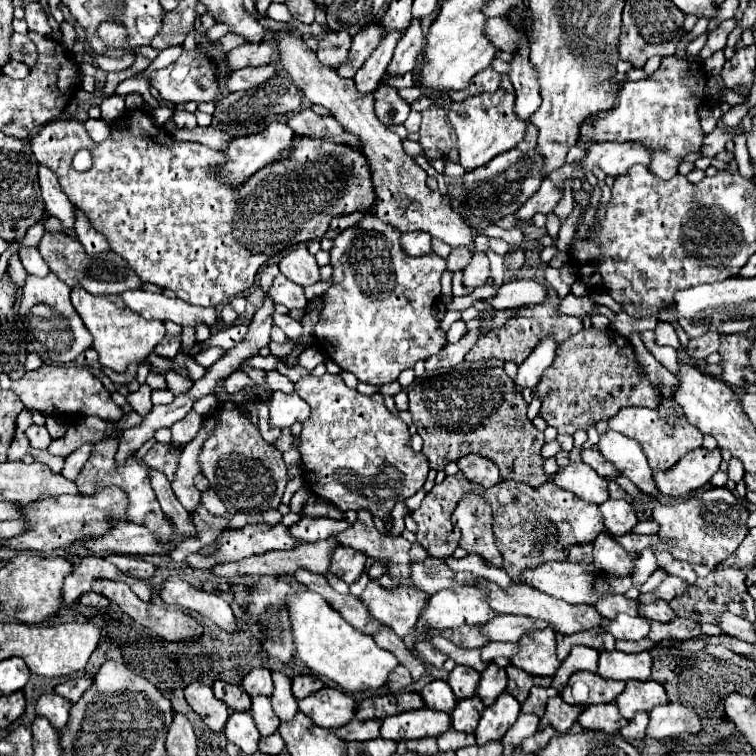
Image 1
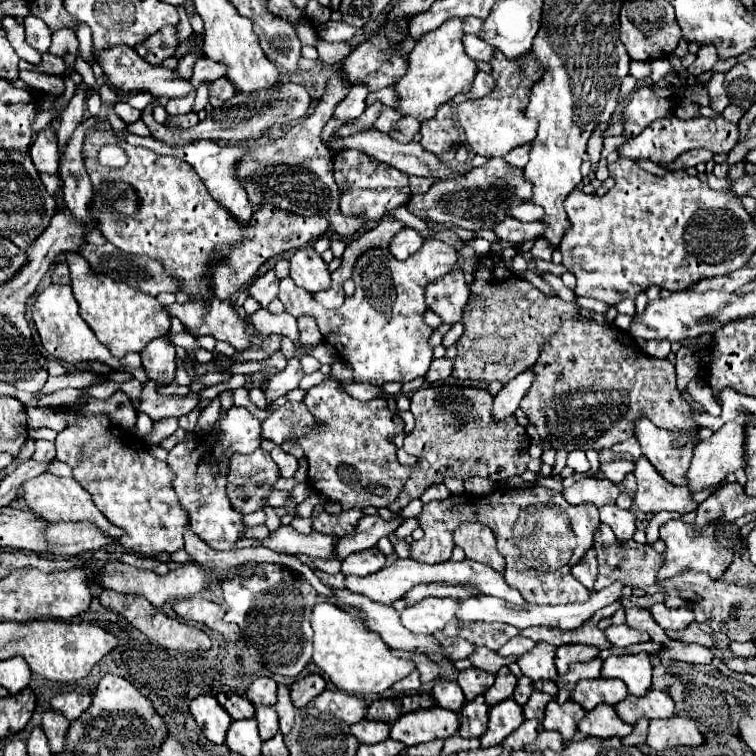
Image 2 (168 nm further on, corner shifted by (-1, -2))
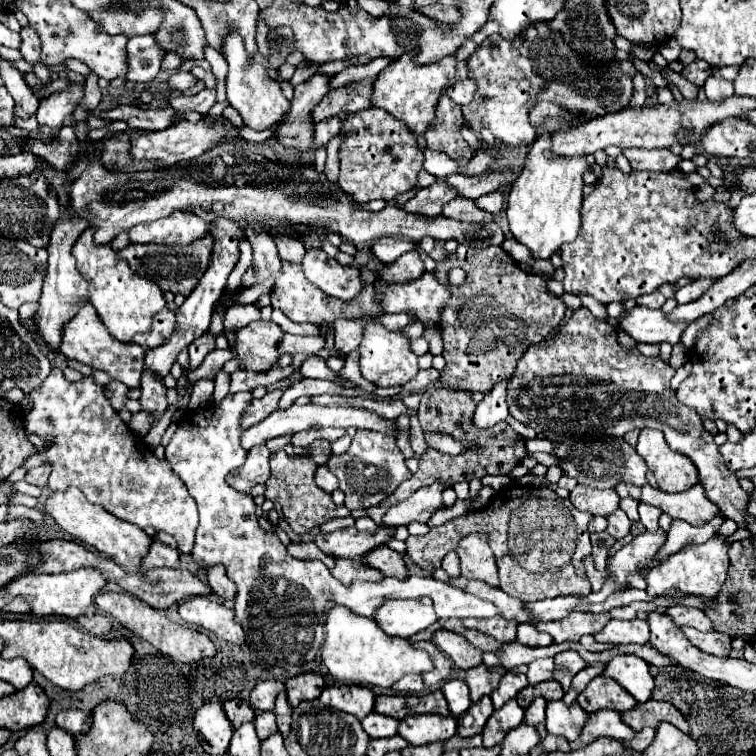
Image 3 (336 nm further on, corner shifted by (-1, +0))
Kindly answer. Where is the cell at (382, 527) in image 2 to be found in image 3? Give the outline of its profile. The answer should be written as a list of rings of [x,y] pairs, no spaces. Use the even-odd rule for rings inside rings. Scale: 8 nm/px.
[[[433,483],[429,487],[415,491],[409,499],[401,501],[399,505],[387,511],[387,515],[383,517],[383,525],[399,527],[409,525],[413,521],[427,523],[429,517],[443,507],[443,491],[449,487],[451,487],[449,483]]]

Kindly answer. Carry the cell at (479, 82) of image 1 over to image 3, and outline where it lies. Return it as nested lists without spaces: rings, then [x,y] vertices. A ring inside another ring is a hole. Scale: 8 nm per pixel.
[[[465,79],[465,81],[461,81],[461,83],[451,85],[445,93],[447,93],[455,103],[459,103],[459,105],[467,105],[467,103],[473,99],[475,83],[471,83],[471,79]]]

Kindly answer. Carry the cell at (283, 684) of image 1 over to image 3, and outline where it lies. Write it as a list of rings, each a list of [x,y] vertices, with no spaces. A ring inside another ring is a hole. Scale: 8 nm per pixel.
[[[283,693],[283,695],[277,695],[277,699],[275,699],[275,709],[273,709],[273,713],[275,713],[275,717],[277,717],[277,725],[279,725],[279,733],[283,735],[283,737],[287,737],[289,735],[289,725],[291,725],[291,705],[289,705],[289,701],[287,701],[287,695]]]

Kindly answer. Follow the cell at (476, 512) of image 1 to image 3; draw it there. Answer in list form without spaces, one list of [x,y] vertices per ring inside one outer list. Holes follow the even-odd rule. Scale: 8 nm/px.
[[[483,535],[463,537],[457,547],[457,555],[461,561],[461,575],[465,579],[477,579],[491,587],[499,587],[495,557]]]

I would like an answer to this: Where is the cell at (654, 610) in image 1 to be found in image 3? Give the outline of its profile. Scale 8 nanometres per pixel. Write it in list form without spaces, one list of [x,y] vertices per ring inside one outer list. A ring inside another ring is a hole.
[[[675,605],[675,607],[669,607],[667,613],[669,613],[669,617],[671,617],[677,625],[689,625],[689,627],[695,627],[695,629],[705,631],[705,633],[713,631],[711,619],[707,619],[707,615],[705,615],[701,609]]]

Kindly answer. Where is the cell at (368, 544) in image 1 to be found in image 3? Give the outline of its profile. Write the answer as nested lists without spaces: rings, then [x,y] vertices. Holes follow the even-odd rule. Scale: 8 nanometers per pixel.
[[[285,451],[271,453],[271,477],[265,483],[263,497],[277,503],[281,507],[283,519],[289,523],[293,533],[305,535],[309,529],[333,519],[333,517],[349,517],[347,507],[337,507],[331,499],[331,493],[325,493],[315,485],[315,471],[317,465],[305,459],[291,459]]]

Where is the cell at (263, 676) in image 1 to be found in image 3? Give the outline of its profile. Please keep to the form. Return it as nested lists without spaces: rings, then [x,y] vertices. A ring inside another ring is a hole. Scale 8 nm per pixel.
[[[261,681],[249,697],[249,703],[255,711],[273,711],[273,703],[277,693],[285,691],[285,685],[281,681]]]

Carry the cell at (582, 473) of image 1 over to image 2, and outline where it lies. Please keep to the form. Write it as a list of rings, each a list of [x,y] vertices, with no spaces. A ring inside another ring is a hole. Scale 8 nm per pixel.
[[[585,477],[577,483],[573,483],[571,487],[567,487],[563,491],[563,497],[571,503],[571,505],[581,505],[581,503],[595,503],[597,507],[603,507],[607,503],[615,503],[615,499],[619,497],[621,489],[619,485],[615,485],[609,479],[593,479],[593,477]]]

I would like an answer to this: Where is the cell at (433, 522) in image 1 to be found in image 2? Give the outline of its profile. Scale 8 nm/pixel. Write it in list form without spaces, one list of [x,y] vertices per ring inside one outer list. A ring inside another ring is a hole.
[[[535,485],[531,489],[509,489],[501,487],[495,489],[491,495],[485,497],[471,497],[467,493],[451,493],[447,499],[441,501],[431,501],[423,505],[421,515],[417,515],[419,527],[425,531],[425,537],[419,541],[411,543],[411,559],[421,561],[421,563],[443,563],[449,561],[451,551],[455,544],[453,542],[453,532],[461,521],[481,521],[497,537],[497,549],[505,557],[505,581],[519,589],[519,593],[529,601],[529,603],[539,603],[539,605],[561,605],[561,603],[583,603],[589,599],[591,591],[583,587],[573,575],[571,567],[585,555],[587,549],[593,547],[593,537],[601,525],[599,519],[599,509],[591,503],[583,505],[571,505],[567,503],[561,493],[553,495],[553,489]]]

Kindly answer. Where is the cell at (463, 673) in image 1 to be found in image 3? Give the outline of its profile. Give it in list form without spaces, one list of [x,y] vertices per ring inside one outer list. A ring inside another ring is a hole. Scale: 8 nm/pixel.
[[[479,665],[479,667],[469,669],[465,681],[467,681],[469,689],[471,689],[471,699],[477,703],[481,697],[491,695],[497,689],[497,685],[499,685],[499,681],[501,681],[501,677],[505,673],[507,671],[501,665],[497,665],[497,667]]]

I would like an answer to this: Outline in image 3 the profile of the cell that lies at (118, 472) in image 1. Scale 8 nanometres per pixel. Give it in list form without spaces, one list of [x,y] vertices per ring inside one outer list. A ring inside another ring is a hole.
[[[51,369],[49,377],[31,391],[33,409],[27,413],[27,429],[41,439],[55,437],[55,443],[49,445],[47,451],[37,455],[39,465],[51,463],[53,471],[49,475],[49,489],[51,491],[65,491],[69,487],[77,487],[85,493],[85,497],[101,505],[111,515],[135,523],[137,527],[153,527],[157,531],[165,531],[173,535],[179,543],[181,553],[189,553],[193,549],[195,529],[197,529],[197,505],[187,495],[187,489],[175,479],[171,465],[167,461],[161,461],[153,455],[149,445],[143,437],[135,435],[115,413],[115,409],[109,405],[107,397],[103,395],[103,387],[93,381],[93,377],[83,377],[77,383],[71,383],[63,377],[61,369]]]

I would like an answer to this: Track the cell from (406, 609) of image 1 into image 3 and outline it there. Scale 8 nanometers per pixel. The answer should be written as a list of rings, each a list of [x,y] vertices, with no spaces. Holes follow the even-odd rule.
[[[457,577],[457,579],[451,579],[449,581],[451,585],[475,595],[475,597],[481,597],[485,601],[491,601],[497,609],[499,609],[499,615],[503,619],[509,619],[509,621],[515,621],[515,623],[527,623],[531,621],[531,613],[529,609],[525,609],[525,603],[503,593],[501,589],[493,589],[493,587],[487,587],[485,583],[479,583],[479,581],[467,581],[463,577]]]

